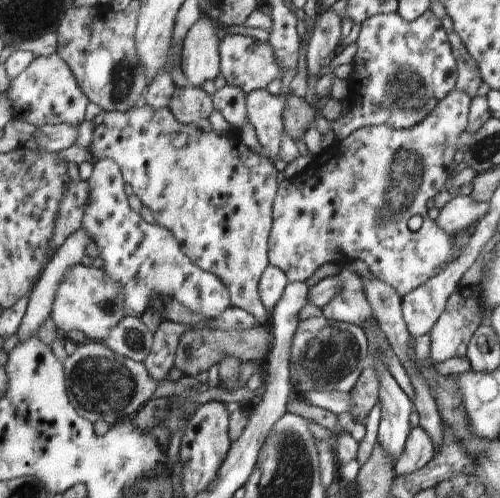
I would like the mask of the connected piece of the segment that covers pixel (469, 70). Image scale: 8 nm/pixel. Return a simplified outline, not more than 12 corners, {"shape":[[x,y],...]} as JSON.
{"shape":[[452,33],[452,48],[460,56],[460,80],[455,90],[471,98],[483,83],[479,63],[467,51],[459,33]]}

